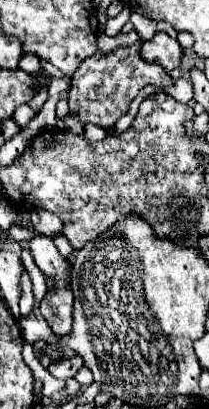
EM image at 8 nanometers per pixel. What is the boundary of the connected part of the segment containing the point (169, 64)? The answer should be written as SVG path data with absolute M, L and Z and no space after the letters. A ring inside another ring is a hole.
M155 33L153 39L143 43L143 59L149 63L159 63L165 71L173 71L179 67L183 57L181 45L177 39L169 37L167 33Z

